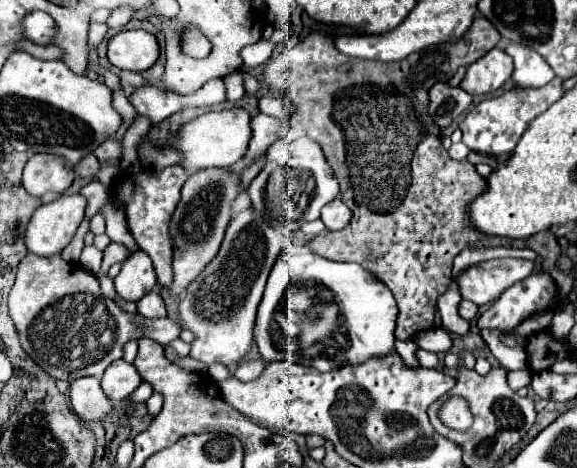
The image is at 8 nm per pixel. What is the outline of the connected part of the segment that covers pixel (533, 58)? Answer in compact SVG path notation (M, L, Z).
M506 40L504 50L514 58L512 80L518 86L538 88L554 78L554 72L546 64L546 60L538 56L538 52L534 52L532 48L526 48L526 44L514 44L512 40Z

